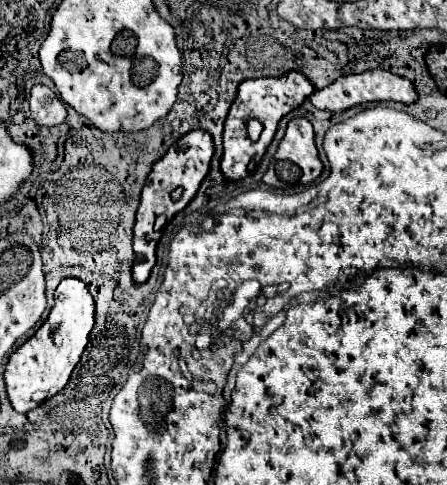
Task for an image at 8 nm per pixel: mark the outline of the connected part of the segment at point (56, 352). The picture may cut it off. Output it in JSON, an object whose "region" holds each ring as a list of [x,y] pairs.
{"region":[[[63,279],[55,289],[55,307],[51,309],[47,321],[33,337],[29,337],[17,351],[11,353],[5,367],[7,395],[15,411],[27,413],[67,385],[69,375],[79,363],[81,353],[89,341],[89,333],[95,323],[93,313],[95,301],[87,291],[87,285],[81,279]]]}

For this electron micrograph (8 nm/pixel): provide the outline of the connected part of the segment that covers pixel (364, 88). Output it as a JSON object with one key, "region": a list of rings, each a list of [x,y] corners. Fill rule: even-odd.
{"region":[[[373,69],[373,71],[365,71],[359,75],[347,75],[337,79],[335,83],[331,83],[325,89],[319,89],[315,93],[311,93],[309,101],[317,107],[317,109],[325,109],[325,111],[345,111],[347,107],[353,105],[361,105],[361,103],[369,103],[369,101],[399,101],[399,103],[415,103],[419,99],[415,87],[411,81],[393,75],[391,71],[383,71],[383,69]]]}

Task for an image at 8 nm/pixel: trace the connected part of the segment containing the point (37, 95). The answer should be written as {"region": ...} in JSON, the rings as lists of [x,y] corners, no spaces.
{"region":[[[33,85],[31,89],[31,117],[39,127],[53,127],[65,121],[65,105],[45,85]]]}

